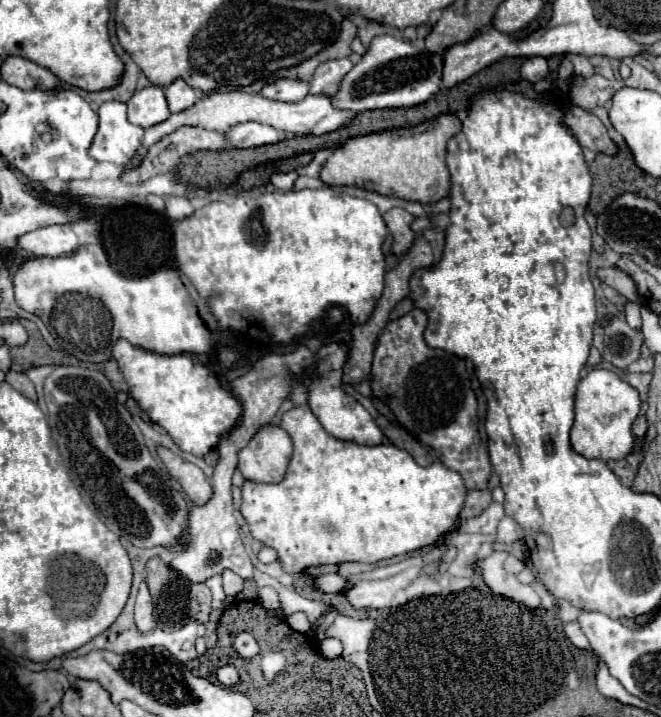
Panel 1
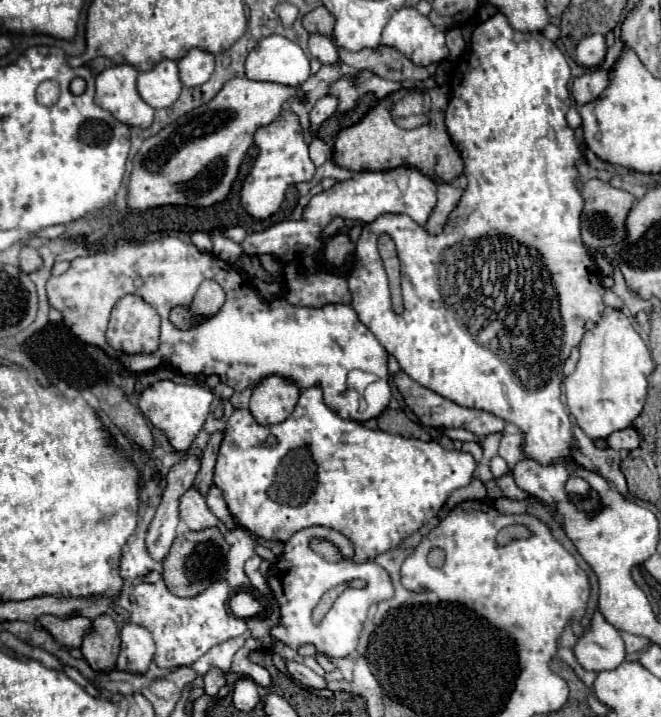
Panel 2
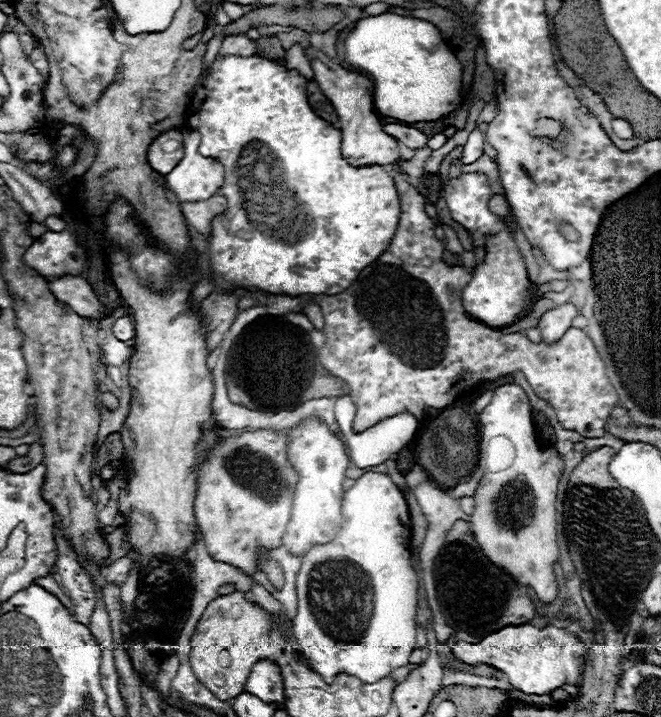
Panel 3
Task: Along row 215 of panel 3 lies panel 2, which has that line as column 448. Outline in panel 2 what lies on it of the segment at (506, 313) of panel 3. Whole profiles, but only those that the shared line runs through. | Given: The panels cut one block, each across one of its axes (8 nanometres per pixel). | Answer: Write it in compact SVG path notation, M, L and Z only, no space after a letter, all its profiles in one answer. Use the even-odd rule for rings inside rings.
M312 386L302 390L294 412L284 422L274 426L258 424L248 408L234 410L226 426L226 440L222 440L218 452L214 486L218 486L224 492L228 510L238 522L238 526L248 532L254 532L258 538L286 542L298 530L310 526L326 526L350 538L356 552L354 558L362 562L386 550L396 548L406 536L414 534L426 520L436 516L436 512L442 508L450 492L470 484L472 474L478 468L476 460L470 454L460 450L444 450L434 440L424 442L414 438L414 456L424 458L422 482L374 480L374 472L378 470L380 462L384 462L384 466L394 468L394 434L382 430L370 430L356 420L342 420L330 406L324 404L322 388ZM268 492L288 492L288 502L276 502L268 496Z

